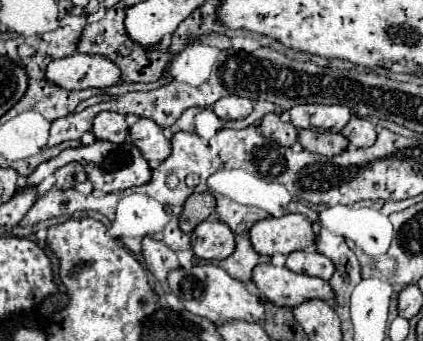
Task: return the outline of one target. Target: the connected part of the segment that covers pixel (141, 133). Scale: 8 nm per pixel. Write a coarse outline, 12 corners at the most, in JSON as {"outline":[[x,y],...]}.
{"outline":[[149,118],[129,128],[145,160],[163,162],[171,154],[163,128]]}

